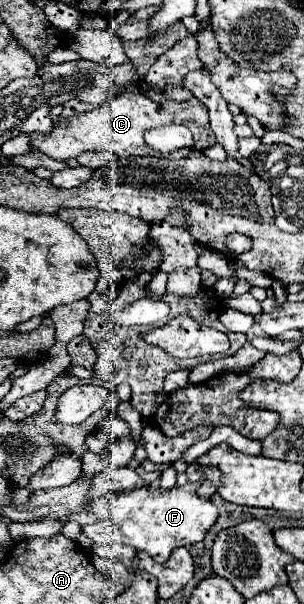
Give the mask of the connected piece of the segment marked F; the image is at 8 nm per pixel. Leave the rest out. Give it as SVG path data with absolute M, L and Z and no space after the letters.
M199 482L173 486L171 490L149 486L121 494L115 502L109 504L109 516L97 520L95 524L83 526L83 532L95 544L125 544L147 552L155 562L163 564L169 560L175 548L201 542L219 518L219 508L211 500L199 498L197 488Z

